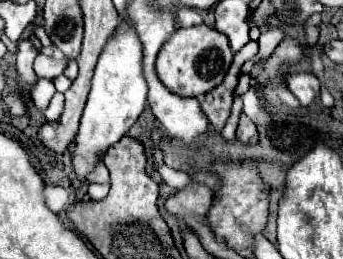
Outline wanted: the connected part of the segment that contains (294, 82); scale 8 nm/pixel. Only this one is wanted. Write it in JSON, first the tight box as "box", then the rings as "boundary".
{"box":[284,73,320,107],"boundary":[[[284,73],[284,81],[302,107],[308,107],[320,95],[320,83],[312,73]]]}

